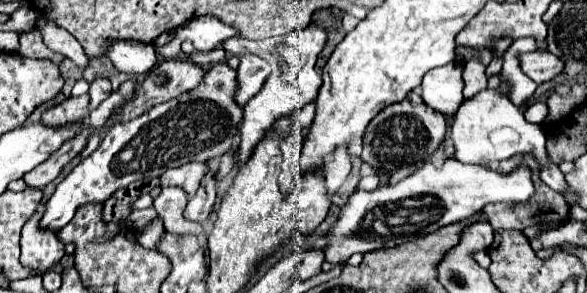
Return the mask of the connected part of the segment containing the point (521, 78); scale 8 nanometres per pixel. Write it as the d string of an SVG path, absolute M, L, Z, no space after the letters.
M505 53L505 57L503 57L503 75L505 75L505 79L511 85L509 99L515 105L521 105L523 101L527 101L529 97L534 95L535 89L538 87L527 75L523 75L519 71L519 63L509 53Z

